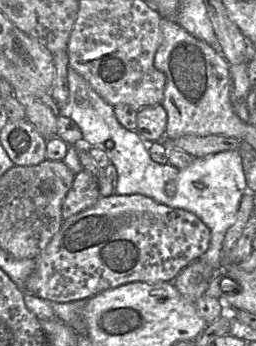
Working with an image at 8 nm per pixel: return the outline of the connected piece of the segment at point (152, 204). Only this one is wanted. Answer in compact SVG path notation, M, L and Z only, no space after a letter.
M141 194L100 197L90 208L63 220L59 231L34 259L35 267L25 282L25 293L68 303L131 282L173 282L182 269L208 250L210 241L210 229L190 211L171 208Z

